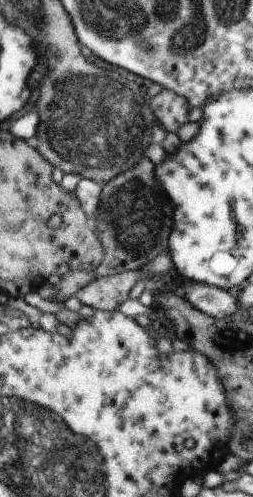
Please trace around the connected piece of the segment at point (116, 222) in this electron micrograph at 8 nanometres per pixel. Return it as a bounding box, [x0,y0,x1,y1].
[93,156,173,278]

